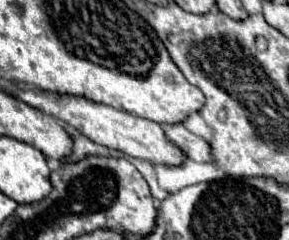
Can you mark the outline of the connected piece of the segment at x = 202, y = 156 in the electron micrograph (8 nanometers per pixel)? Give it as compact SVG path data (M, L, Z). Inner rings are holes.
M167 125L163 129L165 129L165 135L175 145L179 145L189 159L193 159L197 163L213 163L213 157L209 153L209 143L203 137L193 135L183 125Z

